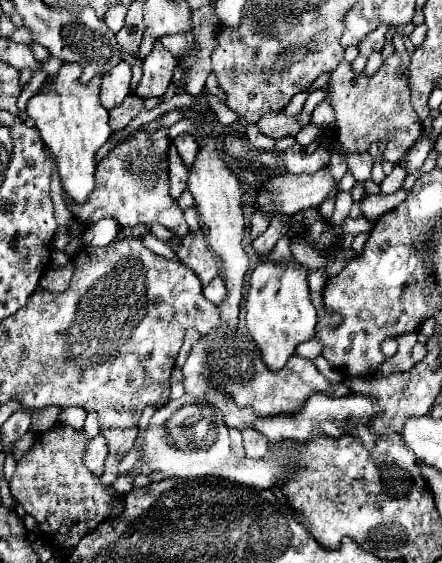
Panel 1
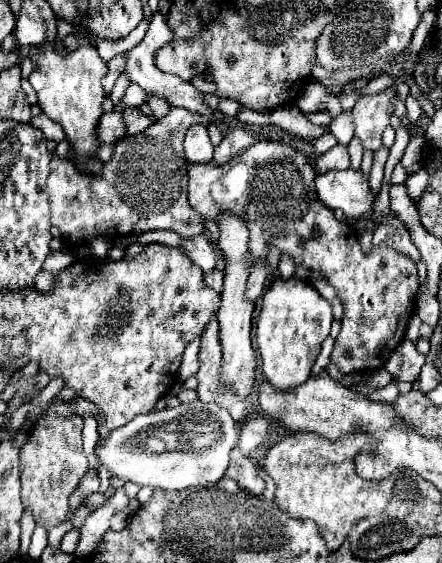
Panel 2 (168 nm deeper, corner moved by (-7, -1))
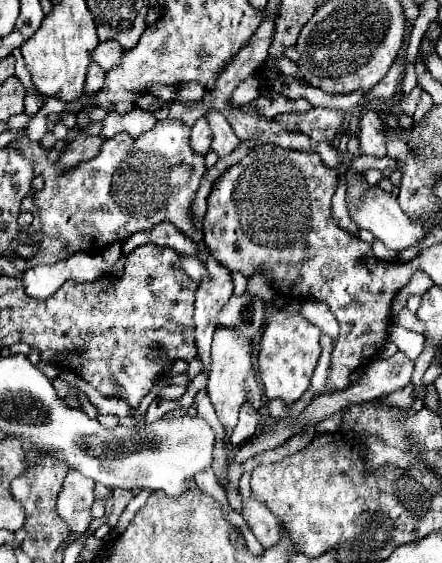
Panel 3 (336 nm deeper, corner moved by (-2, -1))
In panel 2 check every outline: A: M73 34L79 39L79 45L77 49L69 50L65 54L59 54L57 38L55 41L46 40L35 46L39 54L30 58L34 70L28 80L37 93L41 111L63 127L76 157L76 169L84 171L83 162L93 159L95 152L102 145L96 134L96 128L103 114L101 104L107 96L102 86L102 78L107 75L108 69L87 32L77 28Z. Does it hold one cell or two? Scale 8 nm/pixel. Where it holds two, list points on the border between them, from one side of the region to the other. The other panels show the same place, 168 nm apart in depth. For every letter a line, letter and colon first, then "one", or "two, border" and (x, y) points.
A: one

